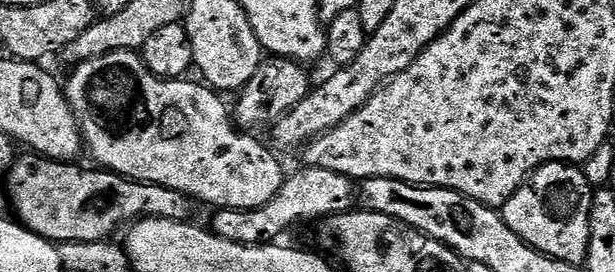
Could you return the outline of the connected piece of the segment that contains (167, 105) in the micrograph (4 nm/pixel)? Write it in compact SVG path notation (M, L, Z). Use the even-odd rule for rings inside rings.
M112 51L106 55L100 55L94 59L87 59L76 64L72 68L69 80L64 80L65 99L71 105L73 116L77 119L77 127L81 131L81 138L87 151L90 151L98 159L100 166L104 170L113 172L114 175L124 175L126 179L132 179L139 183L154 183L160 187L166 187L172 191L177 191L180 195L188 197L190 200L198 199L201 203L210 203L210 208L220 209L245 209L261 207L264 203L269 203L271 197L279 191L283 182L283 170L281 163L260 143L257 139L252 139L252 134L239 133L231 118L230 108L225 108L225 103L220 94L204 82L188 83L188 78L180 79L160 79L158 75L152 75L145 68L145 63L137 51Z

